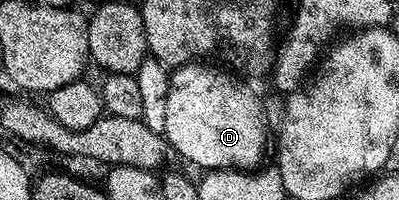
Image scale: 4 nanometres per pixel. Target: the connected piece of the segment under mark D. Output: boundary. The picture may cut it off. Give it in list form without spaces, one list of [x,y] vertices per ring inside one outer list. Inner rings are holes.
[[[188,64],[172,69],[170,75],[171,87],[169,88],[169,96],[167,97],[169,100],[169,116],[167,117],[167,129],[165,131],[168,147],[172,151],[176,150],[185,161],[192,162],[195,166],[204,166],[202,169],[207,172],[213,170],[230,170],[232,168],[258,167],[260,165],[259,160],[263,156],[263,149],[267,146],[267,130],[263,127],[263,106],[259,103],[258,96],[245,83],[238,82],[235,79],[238,77],[234,73],[228,72],[226,69],[220,68],[215,64]]]

